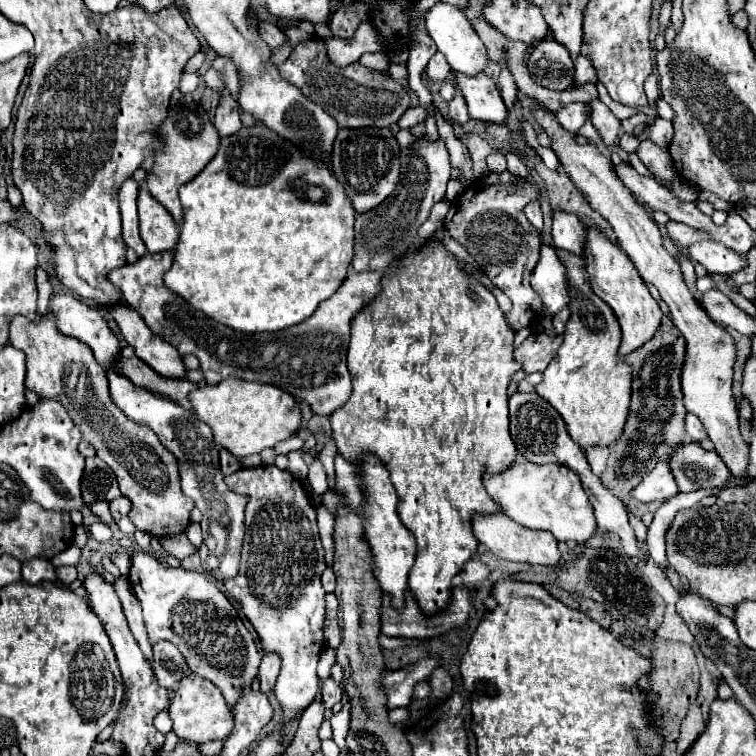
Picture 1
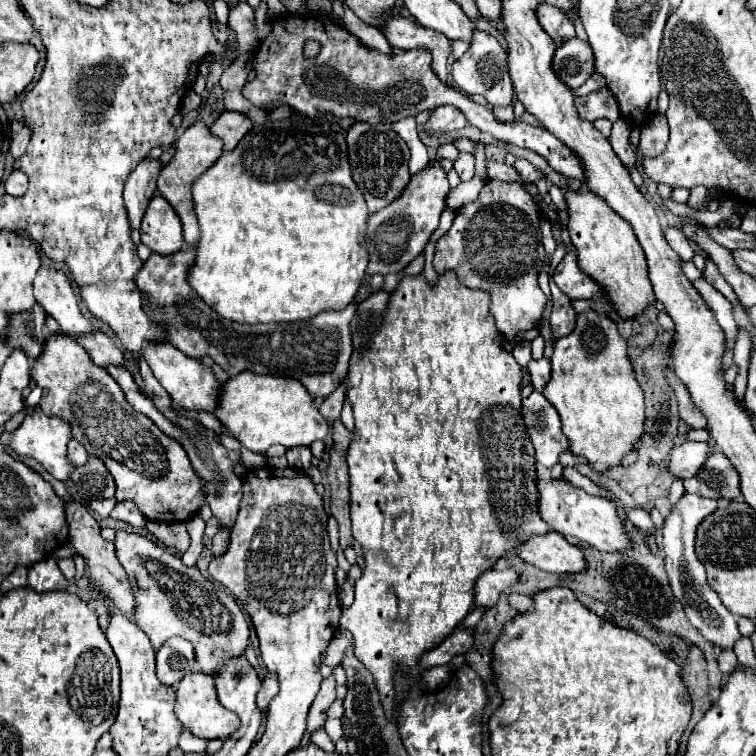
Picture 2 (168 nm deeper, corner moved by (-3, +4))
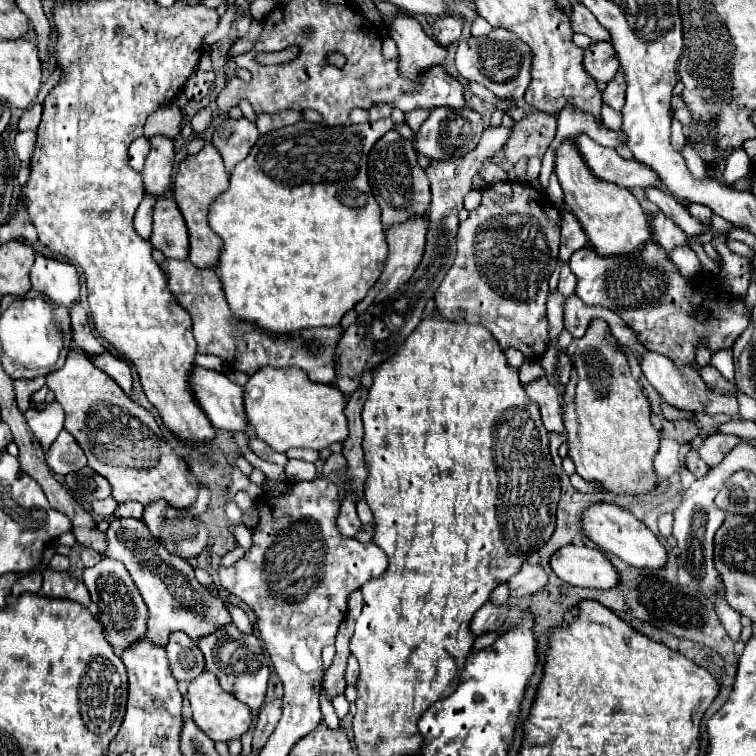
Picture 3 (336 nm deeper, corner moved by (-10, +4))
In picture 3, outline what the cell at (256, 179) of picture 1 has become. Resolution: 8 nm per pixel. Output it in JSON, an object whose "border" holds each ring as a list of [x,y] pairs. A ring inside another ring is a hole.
{"border":[[[392,109],[392,115],[388,119],[368,121],[364,125],[346,123],[340,127],[328,127],[324,123],[298,121],[294,125],[276,129],[276,133],[272,133],[272,135],[260,135],[260,139],[256,141],[256,145],[252,147],[248,157],[242,163],[238,163],[234,167],[234,171],[230,173],[228,189],[216,197],[216,201],[210,205],[210,211],[208,211],[208,223],[210,223],[212,231],[222,239],[222,249],[220,249],[220,259],[218,259],[216,271],[218,271],[218,277],[220,277],[220,283],[222,283],[222,289],[224,289],[224,295],[226,295],[232,315],[236,315],[244,323],[250,323],[258,329],[272,331],[272,333],[296,331],[296,329],[304,329],[304,327],[322,327],[322,325],[332,327],[332,325],[340,323],[340,319],[344,317],[346,311],[354,309],[354,305],[366,297],[370,287],[378,281],[382,267],[384,267],[386,253],[388,253],[386,239],[384,239],[384,227],[380,221],[380,207],[378,207],[378,203],[370,191],[370,183],[368,183],[368,173],[366,173],[368,153],[370,153],[372,145],[376,143],[376,139],[380,139],[380,135],[394,129],[394,125],[402,125],[402,123],[404,123],[404,113]]]}

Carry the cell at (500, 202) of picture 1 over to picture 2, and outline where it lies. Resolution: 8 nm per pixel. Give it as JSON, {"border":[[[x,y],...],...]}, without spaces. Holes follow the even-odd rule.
{"border":[[[489,179],[475,201],[457,209],[453,227],[435,245],[435,271],[439,275],[455,271],[465,287],[489,293],[491,315],[505,339],[537,327],[547,305],[547,297],[537,283],[545,263],[539,219],[539,209],[525,187]]]}

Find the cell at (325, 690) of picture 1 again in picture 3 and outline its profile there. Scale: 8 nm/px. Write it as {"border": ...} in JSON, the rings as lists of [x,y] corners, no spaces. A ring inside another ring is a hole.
{"border":[[[350,655],[350,657],[348,657],[348,667],[346,667],[346,683],[352,685],[352,687],[356,687],[358,675],[360,675],[360,671],[358,671],[358,661],[356,661],[354,655]]]}

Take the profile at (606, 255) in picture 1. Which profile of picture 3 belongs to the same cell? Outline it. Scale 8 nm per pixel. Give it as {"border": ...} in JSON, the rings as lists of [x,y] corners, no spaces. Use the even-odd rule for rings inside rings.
{"border":[[[568,139],[562,143],[562,147],[556,153],[554,171],[562,185],[564,201],[568,205],[568,209],[580,221],[596,255],[614,257],[614,255],[634,255],[634,253],[642,251],[646,241],[652,237],[652,231],[650,231],[646,213],[642,211],[640,203],[628,189],[596,179],[588,171],[588,167],[584,167],[582,159],[576,155],[576,149],[572,147],[572,143],[568,143]]]}

